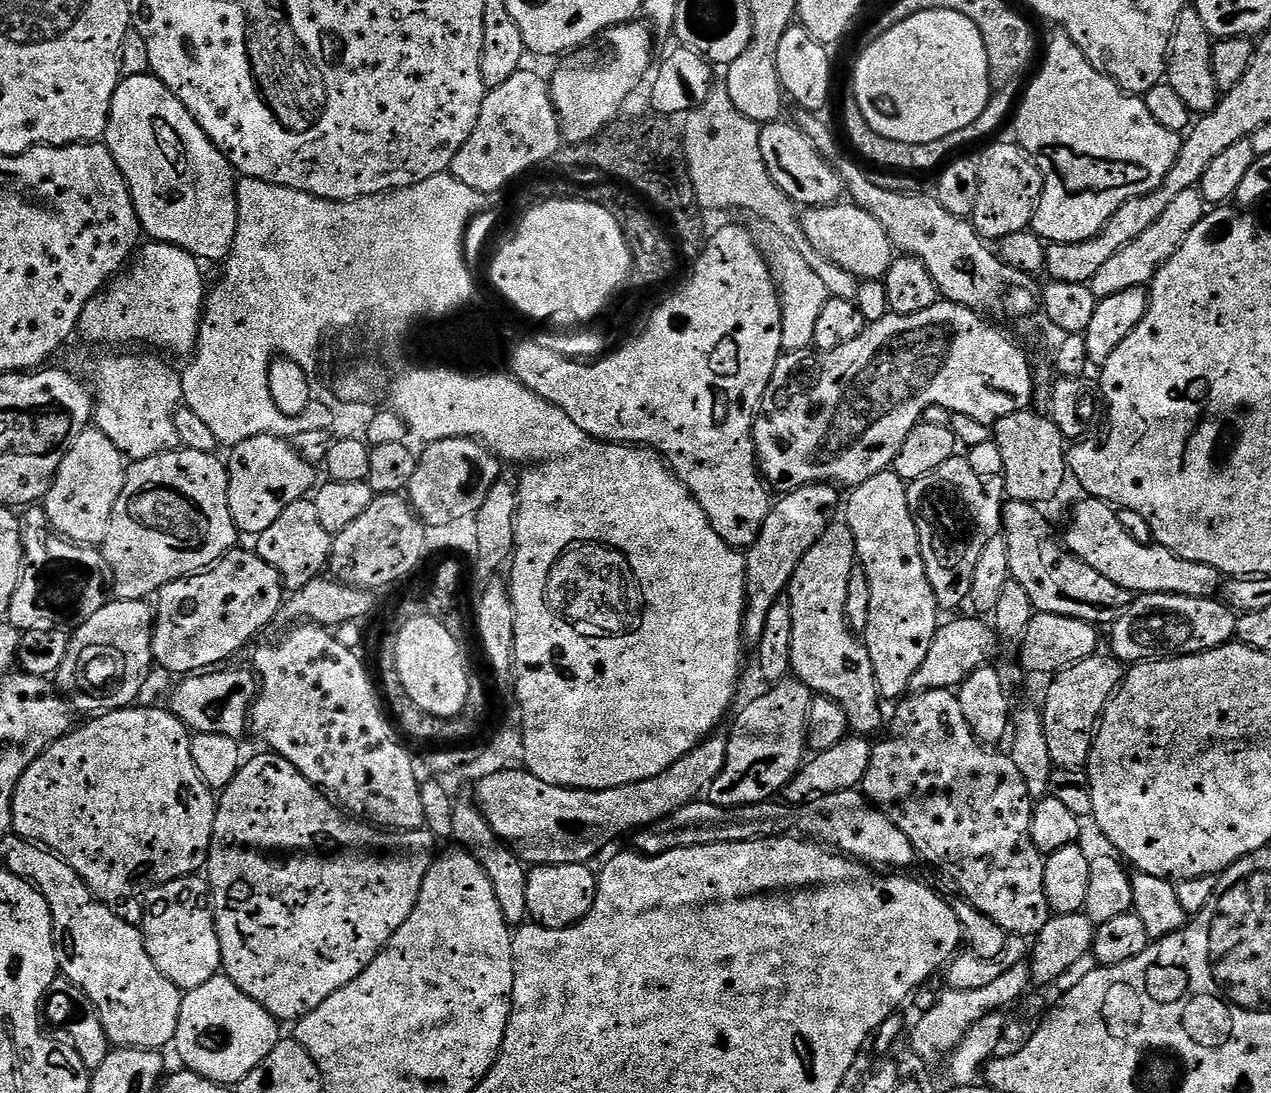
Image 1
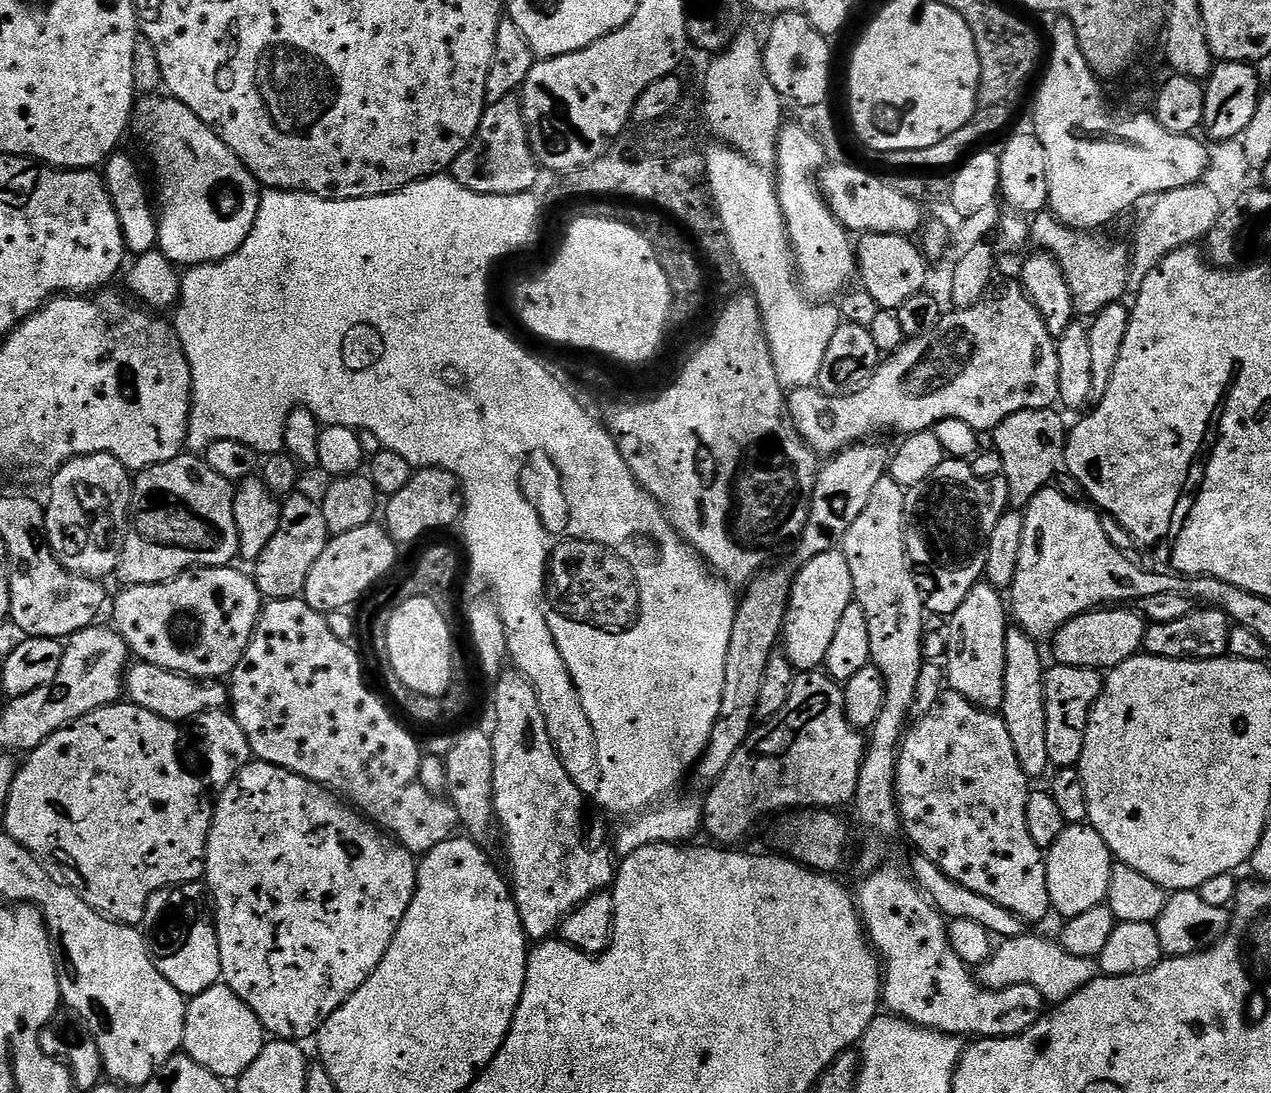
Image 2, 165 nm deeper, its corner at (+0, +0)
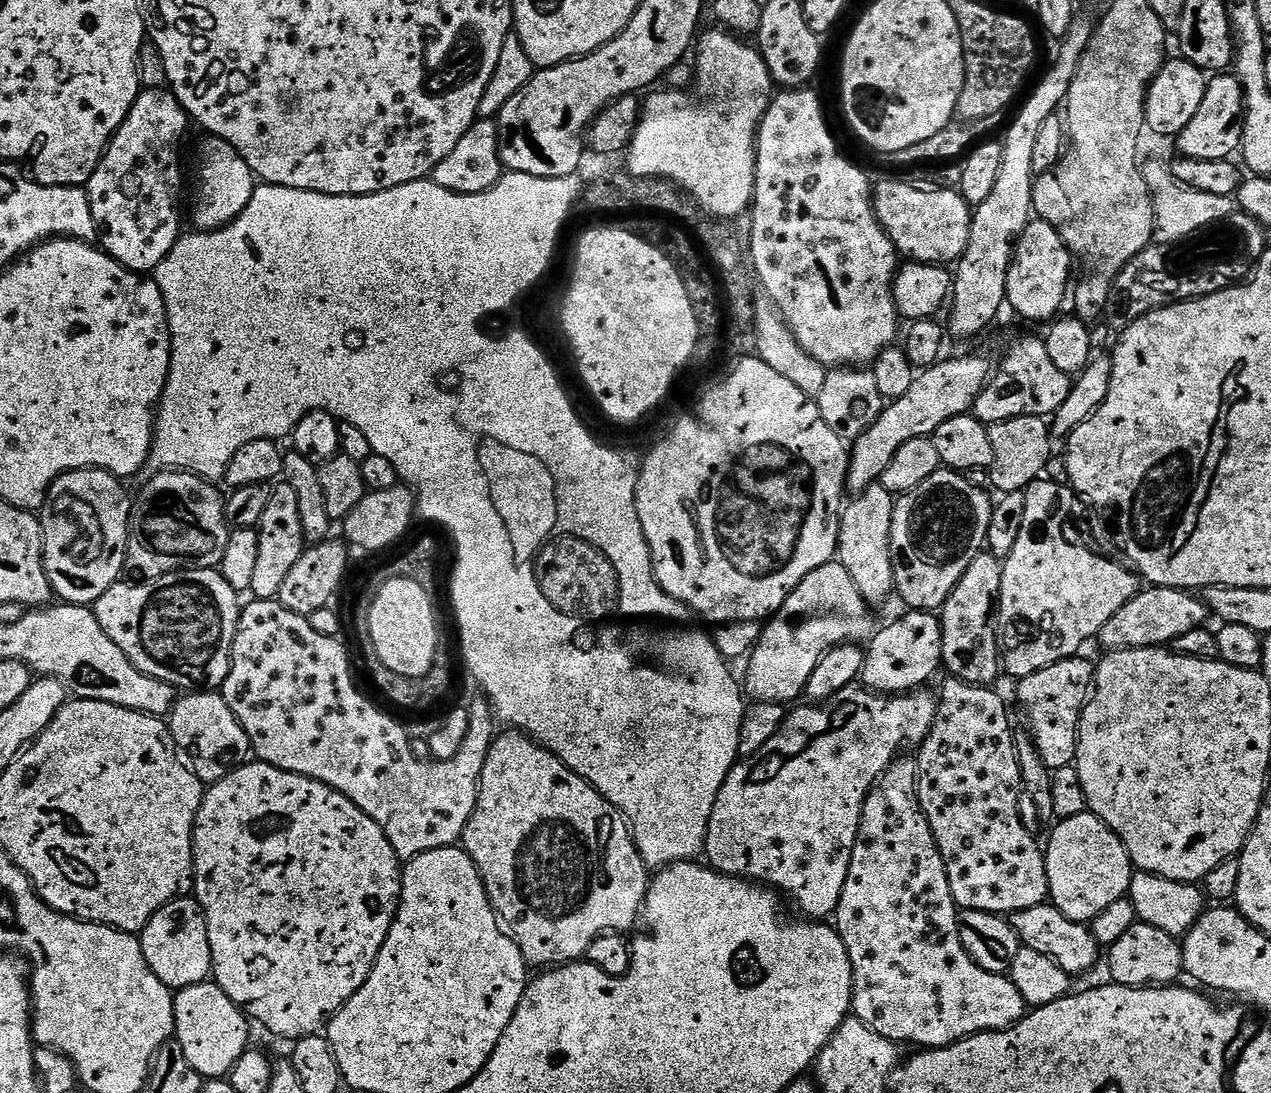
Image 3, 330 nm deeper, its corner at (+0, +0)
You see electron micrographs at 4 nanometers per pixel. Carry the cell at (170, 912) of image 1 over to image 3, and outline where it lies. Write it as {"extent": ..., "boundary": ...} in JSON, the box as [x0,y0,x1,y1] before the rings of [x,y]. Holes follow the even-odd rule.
{"extent":[139,898,212,990],"boundary":[[[177,898],[163,904],[139,933],[142,954],[150,962],[150,970],[158,974],[167,988],[179,990],[205,983],[212,974],[212,951],[208,937],[208,923],[200,903],[194,898]]]}

